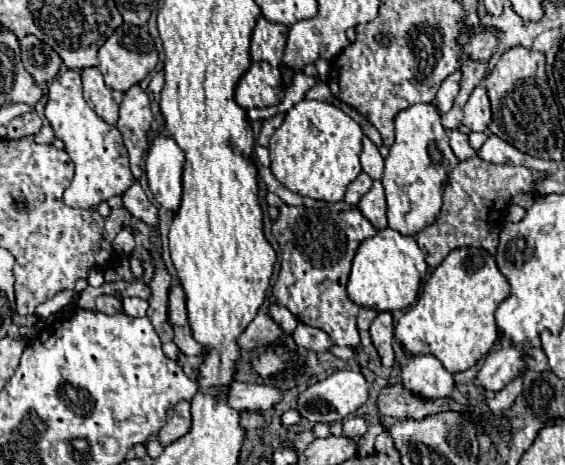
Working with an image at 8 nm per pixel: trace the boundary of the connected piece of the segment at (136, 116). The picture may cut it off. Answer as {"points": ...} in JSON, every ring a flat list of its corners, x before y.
{"points":[[134,85,124,93,124,99,120,103,118,129,124,137,124,145,130,153,130,169,136,179,140,179,140,175,142,175,140,161,148,149,146,133,150,129,150,123,152,123,150,99,138,85]]}

